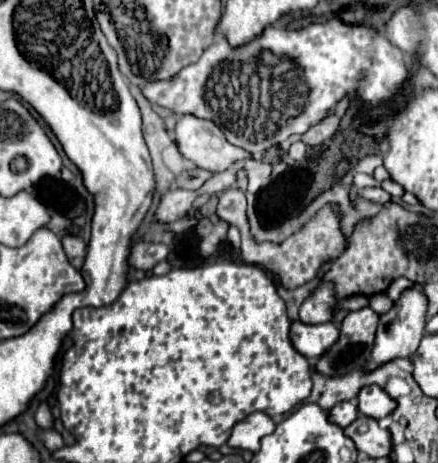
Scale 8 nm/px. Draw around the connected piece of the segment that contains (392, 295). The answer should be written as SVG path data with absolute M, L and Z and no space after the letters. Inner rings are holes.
M399 277L394 280L387 290L387 295L392 301L398 300L401 293L406 289L411 288L414 285L413 282L409 281L404 277Z

